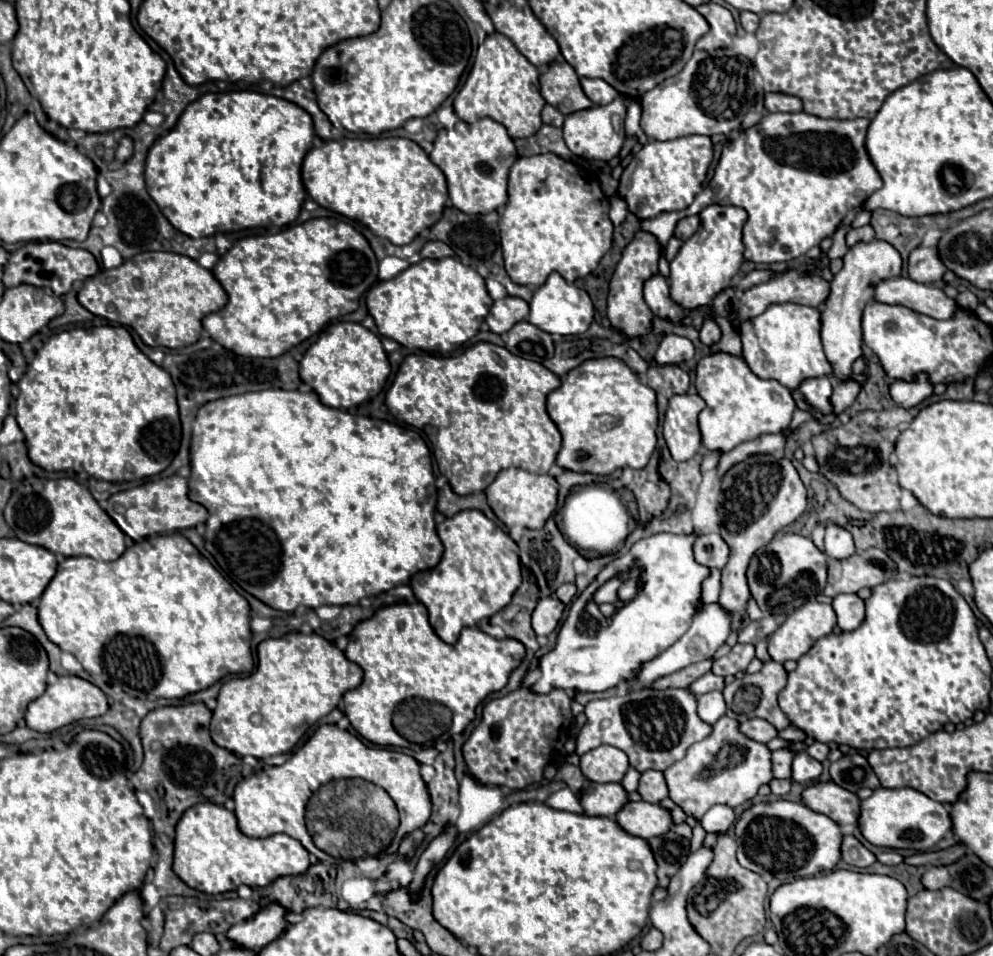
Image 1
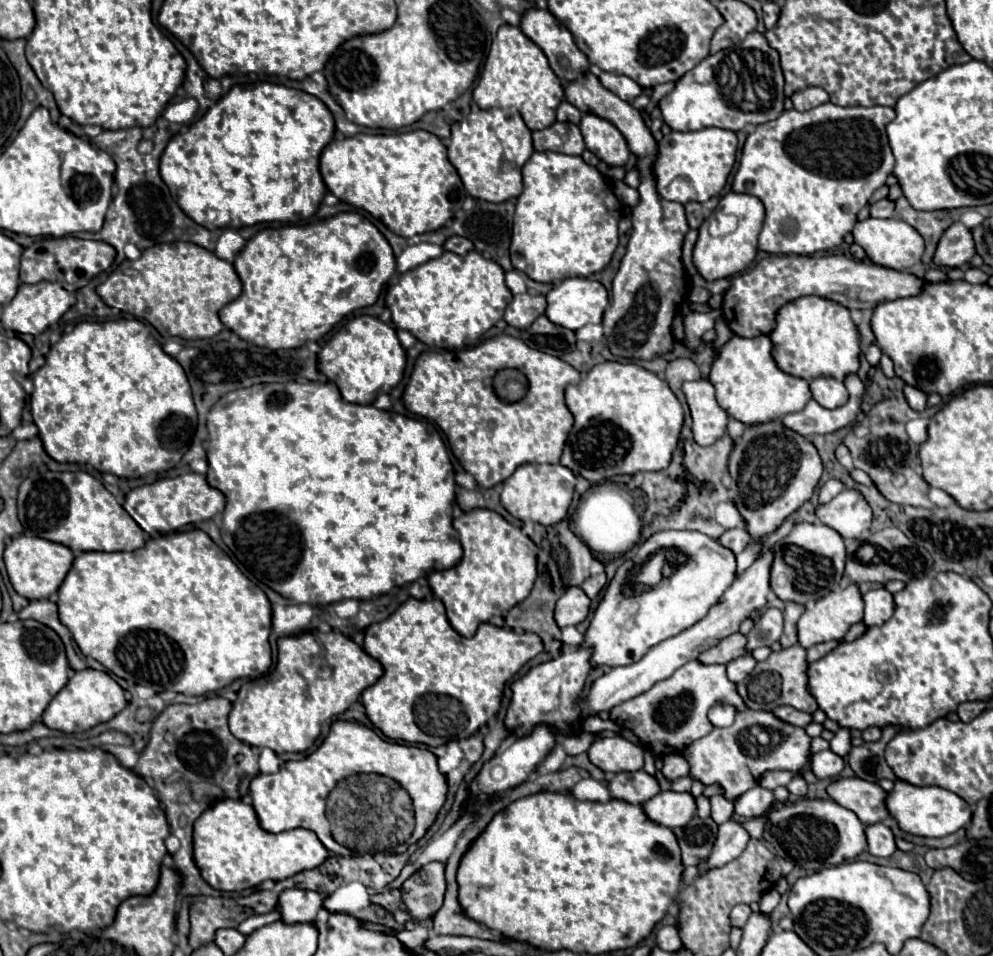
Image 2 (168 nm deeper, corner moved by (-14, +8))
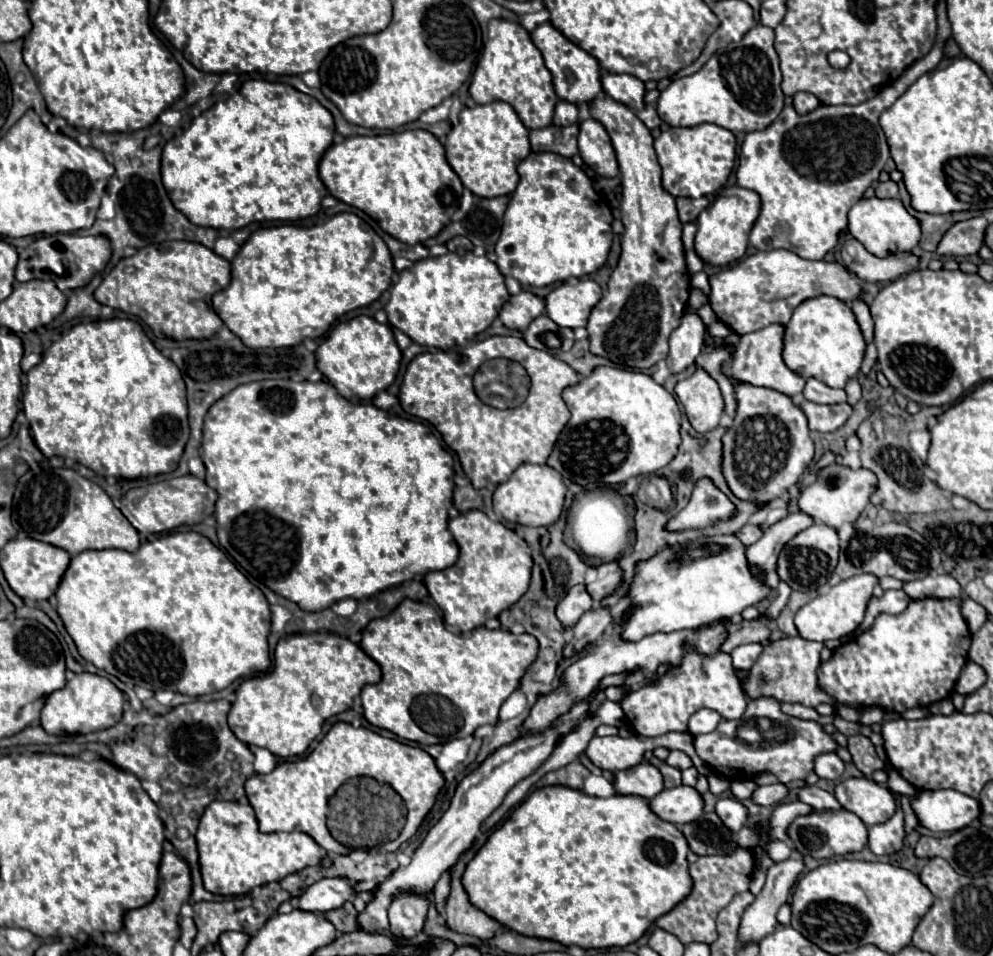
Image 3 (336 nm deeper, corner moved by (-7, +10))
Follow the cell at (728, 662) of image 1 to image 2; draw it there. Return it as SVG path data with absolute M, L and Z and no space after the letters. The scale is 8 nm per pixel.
M768 608L746 636L748 638L746 654L752 654L752 650L760 646L772 646L780 638L780 634L782 634L782 612L778 608Z

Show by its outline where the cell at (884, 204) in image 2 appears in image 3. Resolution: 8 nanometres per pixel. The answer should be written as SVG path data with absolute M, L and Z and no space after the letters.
M887 180L887 182L877 184L875 196L879 196L879 198L895 198L895 196L899 196L899 188L897 188L897 184L893 180Z

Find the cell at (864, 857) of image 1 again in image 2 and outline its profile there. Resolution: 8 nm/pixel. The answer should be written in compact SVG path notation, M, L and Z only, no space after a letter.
M870 824L866 826L868 852L872 856L892 856L896 850L894 836L886 824Z

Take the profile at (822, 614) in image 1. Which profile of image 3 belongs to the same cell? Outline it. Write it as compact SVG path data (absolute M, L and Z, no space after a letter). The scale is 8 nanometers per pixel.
M857 574L839 582L827 594L819 594L815 600L803 606L795 616L795 626L799 628L803 638L817 642L825 642L829 638L841 638L855 632L855 628L865 618L865 608L869 606L869 600L873 598L873 588L877 584L879 578L873 574Z

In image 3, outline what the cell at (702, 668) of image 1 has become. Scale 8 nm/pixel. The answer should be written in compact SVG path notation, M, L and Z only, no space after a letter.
M765 612L755 620L749 620L749 622L741 620L739 624L729 624L731 632L729 632L729 638L721 646L721 652L733 652L741 644L769 640L771 624L773 624L773 620Z

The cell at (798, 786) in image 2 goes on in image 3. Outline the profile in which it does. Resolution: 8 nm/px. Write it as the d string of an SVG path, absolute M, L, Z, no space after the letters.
M805 786L799 790L799 800L811 804L815 810L839 810L841 804L831 792L825 792L817 786Z

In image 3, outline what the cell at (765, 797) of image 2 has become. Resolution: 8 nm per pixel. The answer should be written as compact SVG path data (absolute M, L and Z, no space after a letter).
M777 782L777 784L769 784L769 786L759 786L753 792L753 800L755 800L755 804L771 806L771 804L783 802L787 798L787 794L789 794L789 788L781 782Z

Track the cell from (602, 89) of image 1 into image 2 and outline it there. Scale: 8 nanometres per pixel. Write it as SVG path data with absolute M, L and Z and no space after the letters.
M598 72L598 80L602 82L604 88L608 88L612 94L616 94L618 98L622 98L626 102L632 102L642 92L642 86L638 86L632 78L622 76L622 74Z

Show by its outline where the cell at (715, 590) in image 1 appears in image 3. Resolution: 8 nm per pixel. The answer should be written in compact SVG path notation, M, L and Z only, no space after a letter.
M781 498L776 499L771 504L768 505L768 514L765 524L761 524L761 528L767 528L771 524L775 524L777 520L785 518L789 514L787 504L782 501Z

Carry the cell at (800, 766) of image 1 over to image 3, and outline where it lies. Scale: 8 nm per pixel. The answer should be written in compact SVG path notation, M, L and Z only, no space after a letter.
M827 752L815 758L815 774L819 778L837 780L843 774L843 770L845 770L845 764L835 752Z

